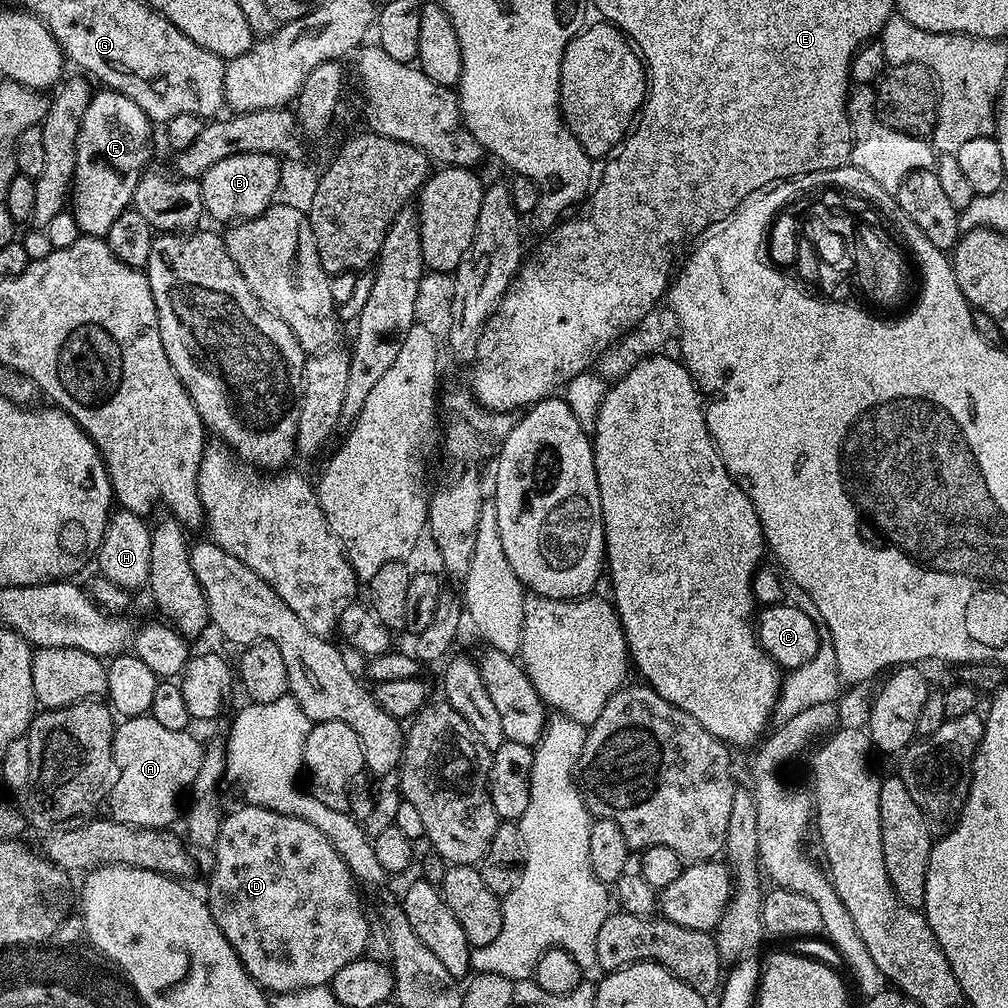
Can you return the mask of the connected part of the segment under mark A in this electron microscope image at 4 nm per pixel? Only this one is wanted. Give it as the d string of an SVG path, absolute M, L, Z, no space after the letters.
M152 715L147 716L130 716L121 719L116 726L116 733L114 734L114 742L112 743L112 762L114 765L114 779L111 781L112 793L108 796L108 804L112 807L112 812L110 812L111 819L117 820L120 823L129 824L132 827L138 828L154 828L154 829L167 829L168 824L172 824L176 819L181 819L182 816L182 804L180 808L180 795L187 793L192 787L194 778L198 774L198 766L202 762L204 757L204 748L202 744L199 744L194 737L191 736L191 731L185 730L179 732L178 730L166 730L166 726L160 725Z

